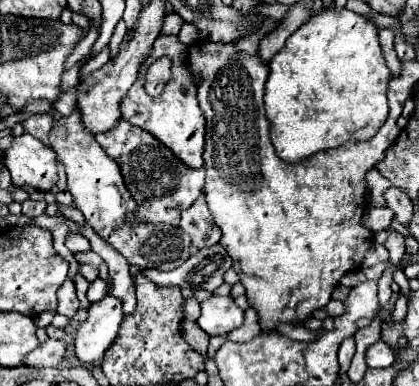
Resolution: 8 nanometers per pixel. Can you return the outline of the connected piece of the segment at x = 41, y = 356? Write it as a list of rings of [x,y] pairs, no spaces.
[[[49,338],[47,342],[39,344],[29,358],[25,358],[27,366],[53,366],[59,368],[67,358],[67,344],[63,340]]]

